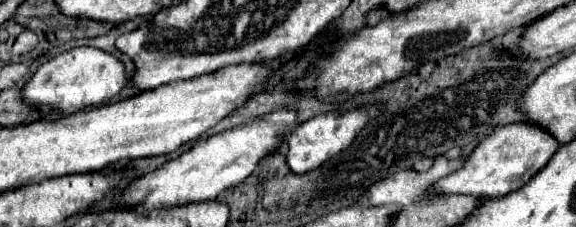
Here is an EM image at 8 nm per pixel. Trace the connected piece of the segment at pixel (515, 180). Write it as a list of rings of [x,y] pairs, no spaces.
[[[514,123],[498,127],[490,137],[486,137],[480,145],[472,149],[464,157],[464,163],[460,169],[450,173],[448,177],[438,179],[432,185],[434,195],[472,195],[476,199],[484,197],[504,197],[510,191],[520,189],[528,179],[532,179],[556,153],[558,143],[542,131],[540,127],[534,127],[530,123]]]

